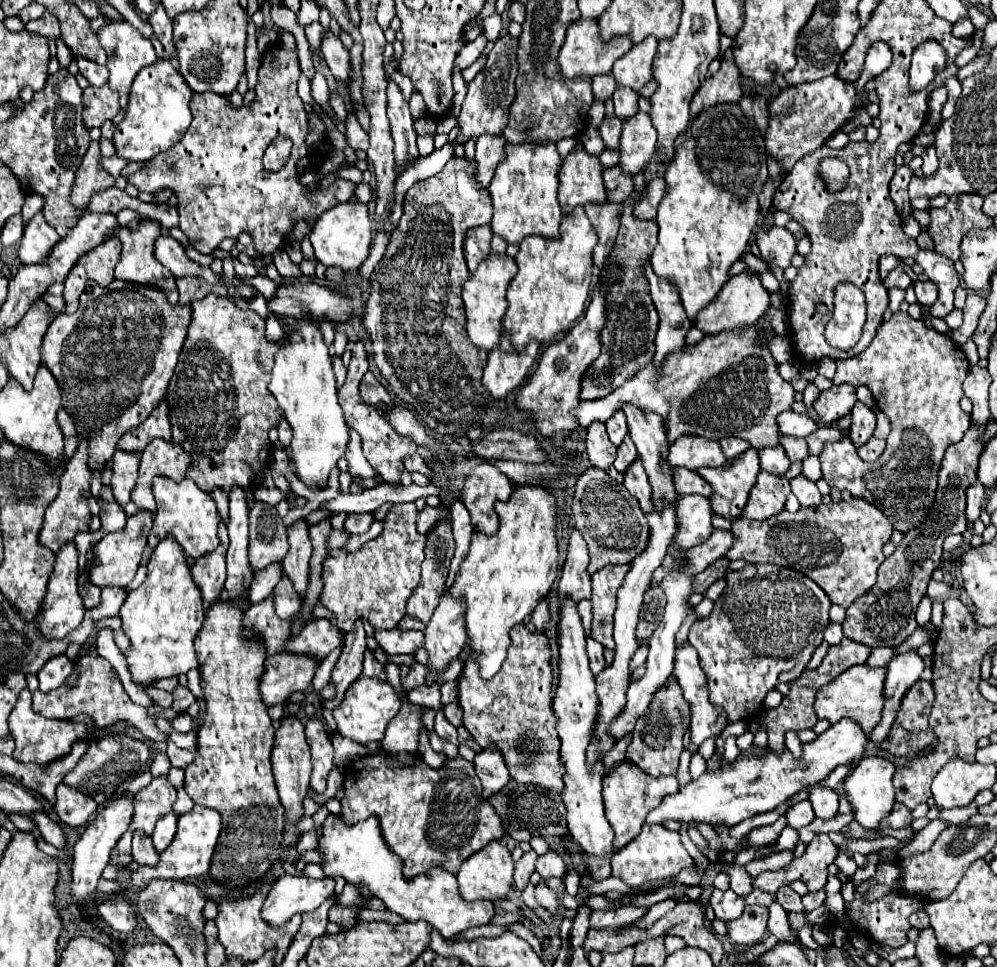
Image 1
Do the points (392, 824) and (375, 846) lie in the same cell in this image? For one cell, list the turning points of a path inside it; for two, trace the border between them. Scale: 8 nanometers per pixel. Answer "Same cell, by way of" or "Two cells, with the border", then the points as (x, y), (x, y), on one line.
Two cells, with the border (344, 822), (351, 826), (369, 817), (377, 817), (385, 843), (397, 857), (401, 858), (403, 875)

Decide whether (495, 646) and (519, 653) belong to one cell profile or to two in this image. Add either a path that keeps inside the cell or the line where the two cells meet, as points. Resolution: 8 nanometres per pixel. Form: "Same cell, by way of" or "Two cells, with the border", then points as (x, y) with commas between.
Two cells, with the border (495, 675), (503, 666), (503, 661), (510, 649), (512, 643), (511, 629), (518, 624)

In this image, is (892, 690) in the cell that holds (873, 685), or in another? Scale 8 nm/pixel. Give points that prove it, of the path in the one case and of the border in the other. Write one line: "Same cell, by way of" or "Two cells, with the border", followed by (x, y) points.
Two cells, with the border (870, 739), (872, 730), (875, 729), (875, 727), (881, 722), (882, 719), (884, 705), (883, 685), (887, 674), (886, 667)

